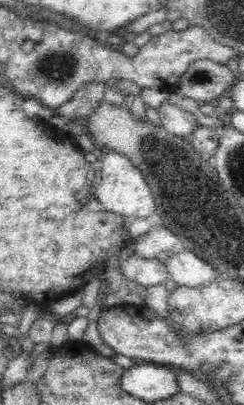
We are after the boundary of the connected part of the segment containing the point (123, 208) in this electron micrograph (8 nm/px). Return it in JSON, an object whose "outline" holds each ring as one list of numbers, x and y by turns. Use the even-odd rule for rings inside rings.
{"outline":[[114,151,103,152,100,159,102,162,102,177,95,191,94,205,113,214,124,216,127,220,133,218,154,219,155,197,144,179,144,174,128,158]]}

